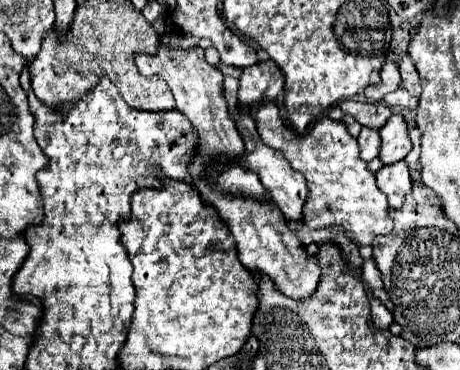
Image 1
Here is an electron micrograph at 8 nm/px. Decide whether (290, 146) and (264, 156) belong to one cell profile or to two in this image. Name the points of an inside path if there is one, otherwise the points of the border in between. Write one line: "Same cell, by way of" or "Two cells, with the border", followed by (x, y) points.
Two cells, with the border (255, 118), (260, 139), (268, 147), (281, 151), (282, 155), (292, 166), (292, 169), (302, 173), (307, 181), (309, 195), (304, 205), (303, 221)

